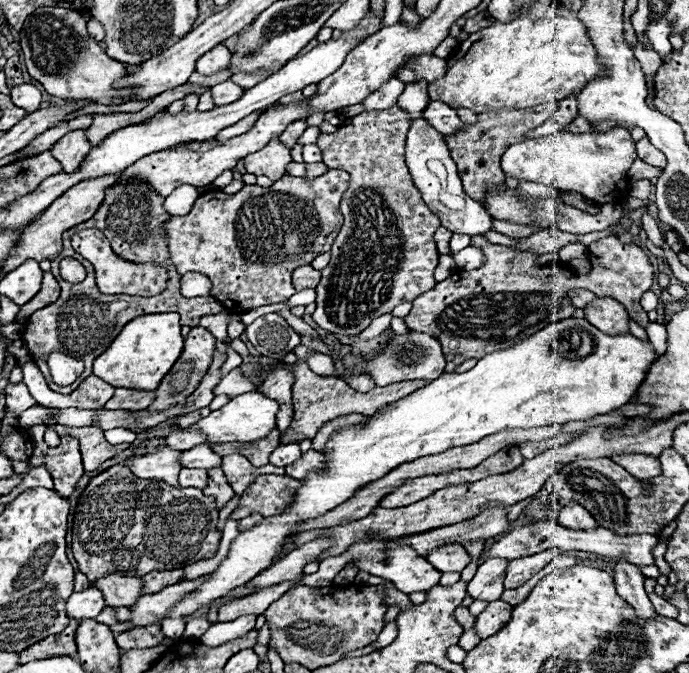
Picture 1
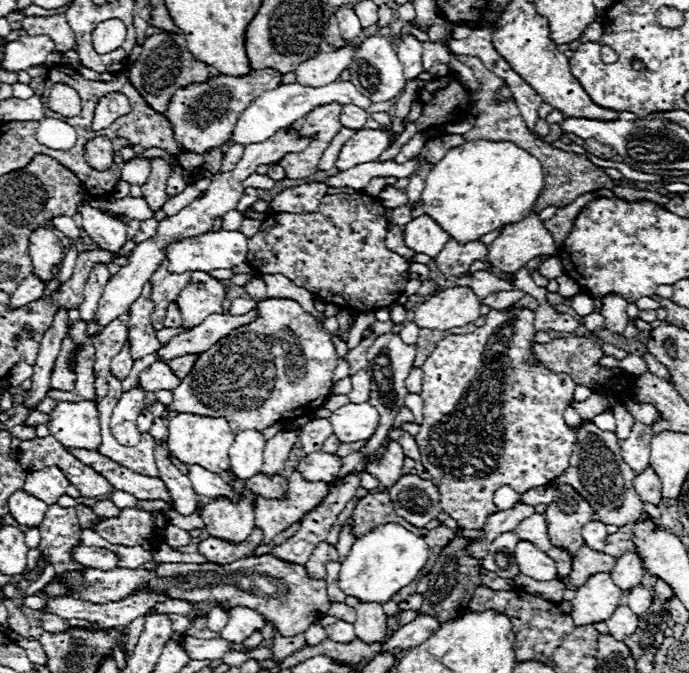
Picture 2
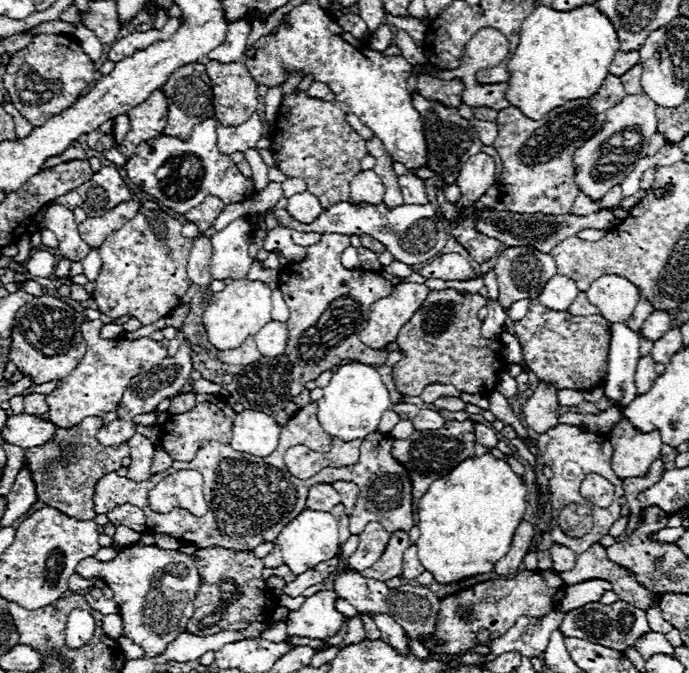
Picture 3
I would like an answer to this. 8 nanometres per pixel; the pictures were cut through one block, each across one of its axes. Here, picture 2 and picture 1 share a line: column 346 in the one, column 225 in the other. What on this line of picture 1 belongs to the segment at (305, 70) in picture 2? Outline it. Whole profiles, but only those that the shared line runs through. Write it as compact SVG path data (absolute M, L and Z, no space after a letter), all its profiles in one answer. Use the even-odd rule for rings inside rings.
M216 44L212 50L208 50L208 54L204 54L196 62L196 72L216 74L216 72L222 72L224 68L228 68L228 62L230 62L230 50L224 44Z

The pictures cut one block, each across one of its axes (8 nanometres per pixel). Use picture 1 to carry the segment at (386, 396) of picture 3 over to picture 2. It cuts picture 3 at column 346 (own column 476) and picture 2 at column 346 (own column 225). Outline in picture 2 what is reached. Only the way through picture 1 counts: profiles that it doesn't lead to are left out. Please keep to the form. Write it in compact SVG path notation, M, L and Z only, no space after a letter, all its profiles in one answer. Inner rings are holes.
M398 524L378 526L374 532L354 540L354 546L348 558L342 562L338 576L338 586L344 594L358 598L360 602L378 602L386 604L392 596L418 578L428 558L428 546L422 538L408 532Z

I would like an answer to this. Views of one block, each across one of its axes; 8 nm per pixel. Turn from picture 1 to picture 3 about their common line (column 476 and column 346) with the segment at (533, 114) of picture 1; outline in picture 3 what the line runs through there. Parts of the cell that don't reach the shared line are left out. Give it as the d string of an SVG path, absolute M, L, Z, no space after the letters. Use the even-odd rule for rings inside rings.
M300 92L284 96L276 116L270 152L286 178L304 178L308 190L328 208L350 198L348 186L360 172L360 160L368 150L362 136L346 122L346 112L332 102L308 98L306 92Z

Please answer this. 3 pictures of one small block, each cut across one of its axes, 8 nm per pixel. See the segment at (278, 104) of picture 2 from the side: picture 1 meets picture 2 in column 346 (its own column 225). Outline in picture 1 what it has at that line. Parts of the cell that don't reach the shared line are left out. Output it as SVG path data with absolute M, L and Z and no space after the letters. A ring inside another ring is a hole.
M226 80L226 82L216 84L212 88L212 98L214 98L216 106L224 106L228 102L236 102L236 98L240 98L244 92L246 92L246 88L238 86L238 84L230 82L230 80Z

